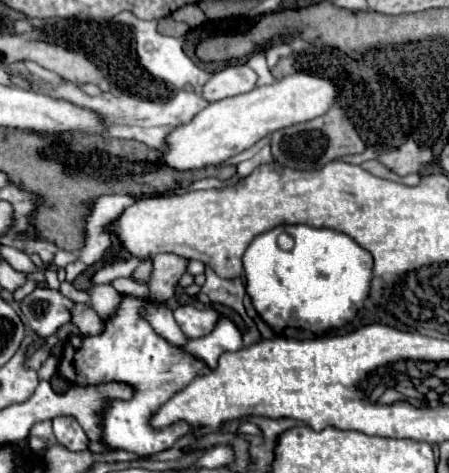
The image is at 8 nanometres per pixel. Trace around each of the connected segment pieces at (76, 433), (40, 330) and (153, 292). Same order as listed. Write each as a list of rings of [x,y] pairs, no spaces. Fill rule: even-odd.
[[[55,417],[53,433],[57,443],[67,447],[69,451],[89,451],[89,437],[75,417]]]
[[[37,287],[19,305],[25,325],[39,337],[47,337],[55,333],[63,323],[71,321],[75,303],[59,289]]]
[[[161,253],[155,257],[155,265],[151,271],[151,277],[147,281],[149,285],[149,299],[155,303],[167,303],[177,293],[177,283],[181,275],[185,273],[187,259]]]

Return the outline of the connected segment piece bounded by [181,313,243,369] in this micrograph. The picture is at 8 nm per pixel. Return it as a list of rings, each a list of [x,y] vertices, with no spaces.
[[[221,313],[209,335],[199,339],[189,339],[181,349],[189,353],[193,359],[203,361],[205,367],[215,369],[221,353],[243,349],[243,335],[239,327],[227,315]]]

